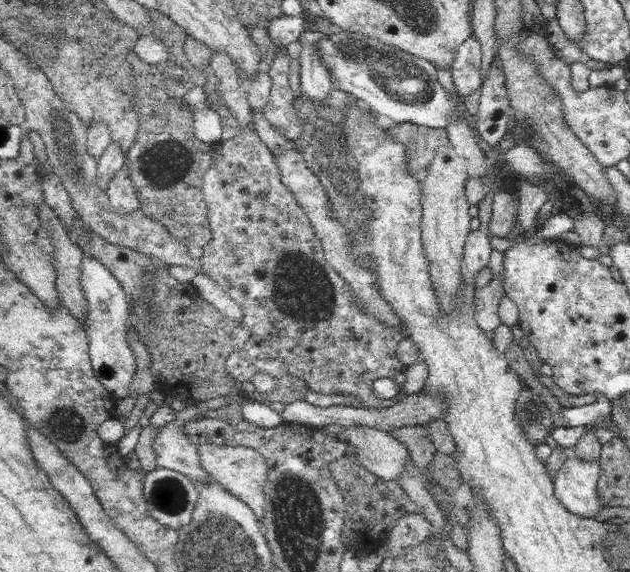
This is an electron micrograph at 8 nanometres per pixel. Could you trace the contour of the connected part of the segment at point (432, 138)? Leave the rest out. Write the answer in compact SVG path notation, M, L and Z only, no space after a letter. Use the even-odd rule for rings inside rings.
M414 123L387 124L385 128L397 142L407 147L407 171L413 176L422 177L437 150L449 142L448 131L431 129Z

